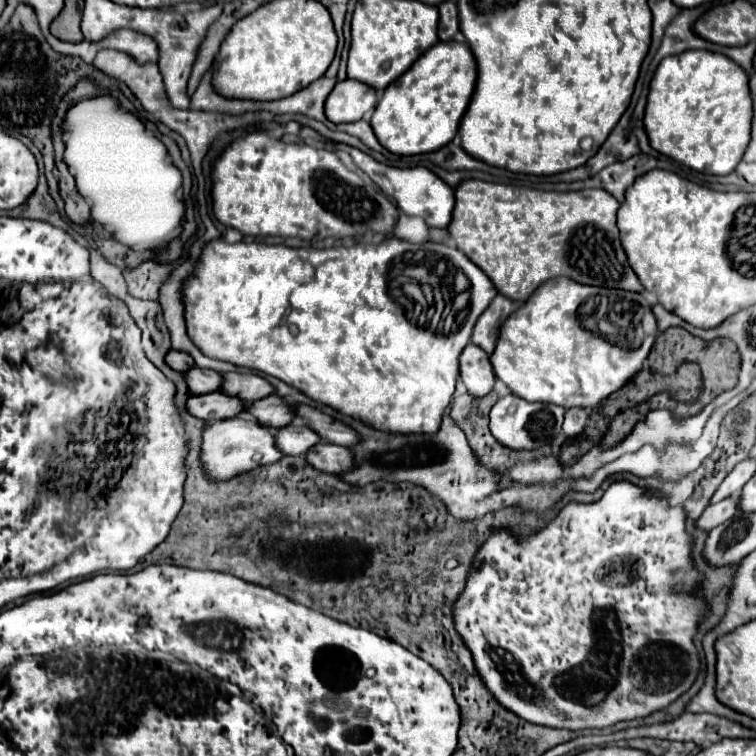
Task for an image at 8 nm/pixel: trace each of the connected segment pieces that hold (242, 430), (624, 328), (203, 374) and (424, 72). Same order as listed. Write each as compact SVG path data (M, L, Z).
M242 411L235 419L225 419L225 421L207 425L203 431L201 461L203 461L203 467L207 469L207 475L213 481L227 481L229 477L235 477L239 473L275 463L281 457L283 453L275 445L275 429L259 425L259 421L247 411Z
M555 277L539 285L525 305L511 313L505 325L501 325L501 333L489 361L495 377L521 399L555 403L565 409L593 409L613 391L621 389L635 373L641 371L641 367L645 367L645 359L655 337L657 321L643 295L623 289L581 285L569 277Z
M199 367L189 369L185 373L185 377L187 377L187 383L189 383L189 389L195 395L217 391L221 387L221 381L223 381L223 375L221 373L209 371L209 369L199 369Z
M439 41L427 49L409 71L393 81L371 117L379 143L395 155L417 155L447 145L461 123L461 117L475 91L477 63L467 43Z

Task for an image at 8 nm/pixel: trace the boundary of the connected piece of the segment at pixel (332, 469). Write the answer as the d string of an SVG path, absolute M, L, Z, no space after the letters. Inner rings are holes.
M319 443L311 449L311 453L305 455L311 465L315 465L319 471L327 471L333 475L341 475L349 469L353 469L353 453L347 447L339 447L333 443Z

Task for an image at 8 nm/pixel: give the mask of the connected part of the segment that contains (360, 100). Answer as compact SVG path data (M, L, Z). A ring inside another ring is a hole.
M345 79L335 85L333 93L329 93L325 103L325 115L333 123L353 123L363 119L365 113L375 107L375 103L375 87L355 79Z

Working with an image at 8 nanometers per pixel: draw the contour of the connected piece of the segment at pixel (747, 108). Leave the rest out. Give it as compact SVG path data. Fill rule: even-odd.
M685 51L665 57L651 81L645 131L655 151L707 175L729 175L751 141L753 101L749 75L729 57L713 51Z

